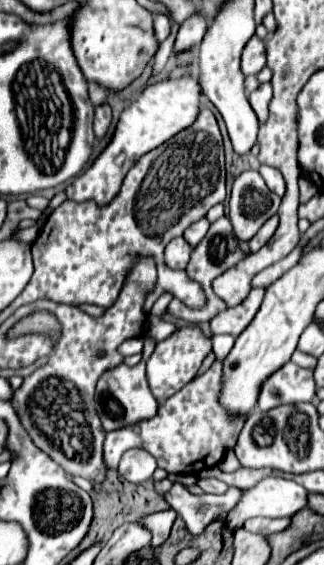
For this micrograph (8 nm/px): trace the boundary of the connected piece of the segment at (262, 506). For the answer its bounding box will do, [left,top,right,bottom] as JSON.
[226,476,306,530]

